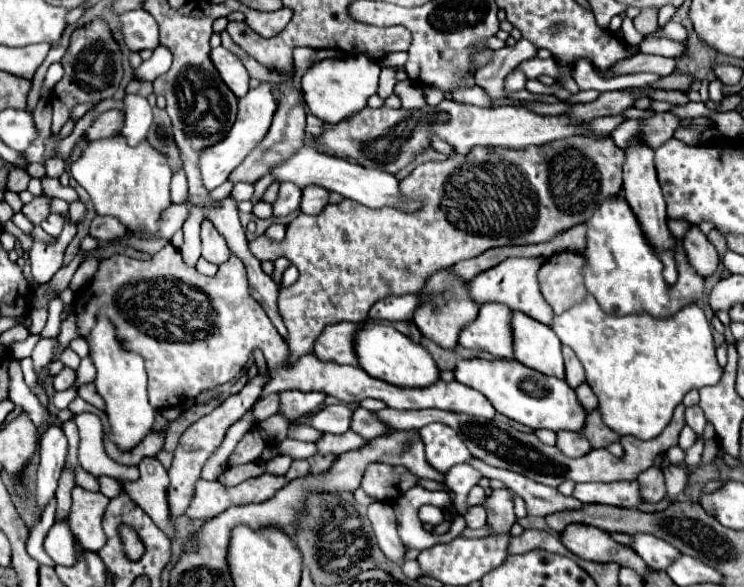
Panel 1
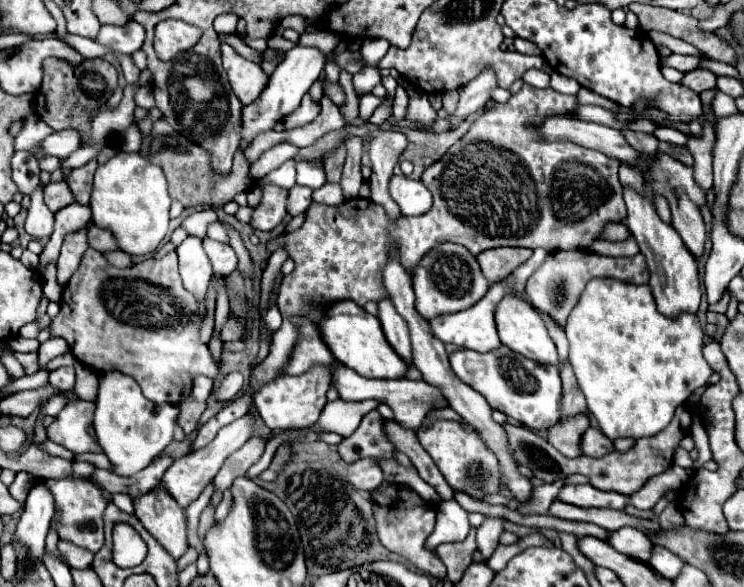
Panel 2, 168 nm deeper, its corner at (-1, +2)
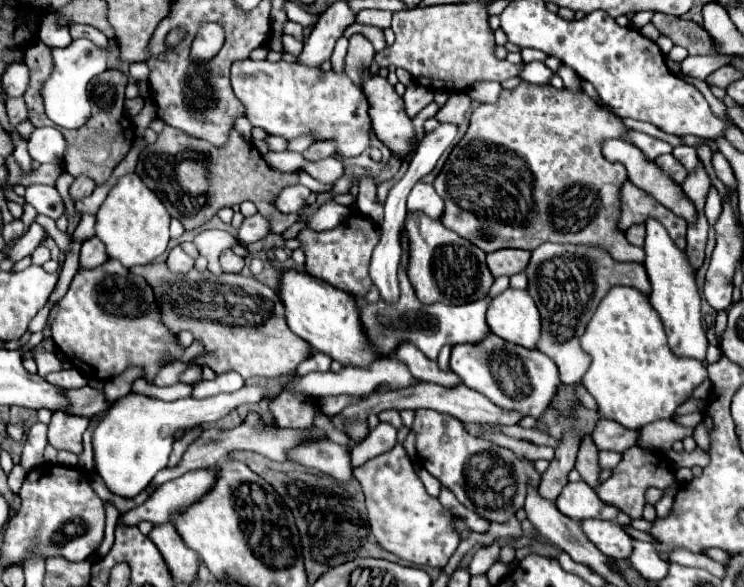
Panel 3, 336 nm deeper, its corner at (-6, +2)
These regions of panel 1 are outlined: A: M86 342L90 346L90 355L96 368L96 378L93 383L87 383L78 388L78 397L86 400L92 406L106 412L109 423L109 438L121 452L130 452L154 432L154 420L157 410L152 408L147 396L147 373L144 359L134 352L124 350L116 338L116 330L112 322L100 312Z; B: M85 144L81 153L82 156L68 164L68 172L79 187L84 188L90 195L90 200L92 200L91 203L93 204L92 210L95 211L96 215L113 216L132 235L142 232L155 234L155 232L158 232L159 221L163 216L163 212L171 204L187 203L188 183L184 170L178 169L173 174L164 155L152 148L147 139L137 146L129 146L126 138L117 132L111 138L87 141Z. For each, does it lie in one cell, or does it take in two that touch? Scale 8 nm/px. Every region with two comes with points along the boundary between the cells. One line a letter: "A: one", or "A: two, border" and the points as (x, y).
A: two, border (93, 382), (97, 393), (103, 400), (103, 409)
B: two, border (174, 174), (170, 178), (171, 203)

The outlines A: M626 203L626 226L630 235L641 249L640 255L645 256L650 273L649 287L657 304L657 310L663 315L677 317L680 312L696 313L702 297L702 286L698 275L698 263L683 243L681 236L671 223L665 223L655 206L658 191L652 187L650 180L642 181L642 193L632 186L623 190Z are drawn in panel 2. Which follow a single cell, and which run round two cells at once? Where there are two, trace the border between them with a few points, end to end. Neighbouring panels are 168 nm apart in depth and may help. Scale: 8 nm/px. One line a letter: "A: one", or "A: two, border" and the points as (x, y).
A: one

